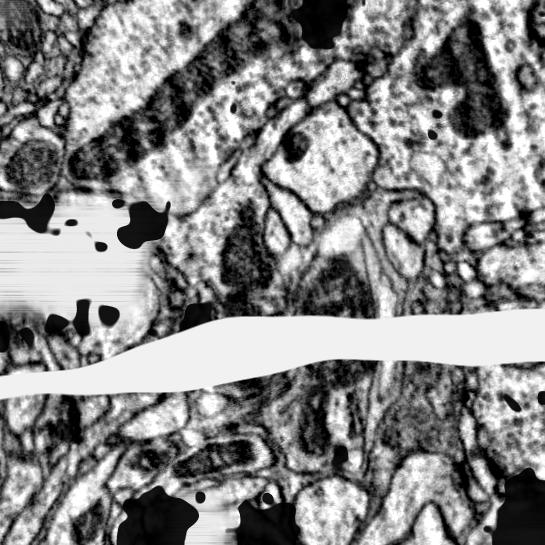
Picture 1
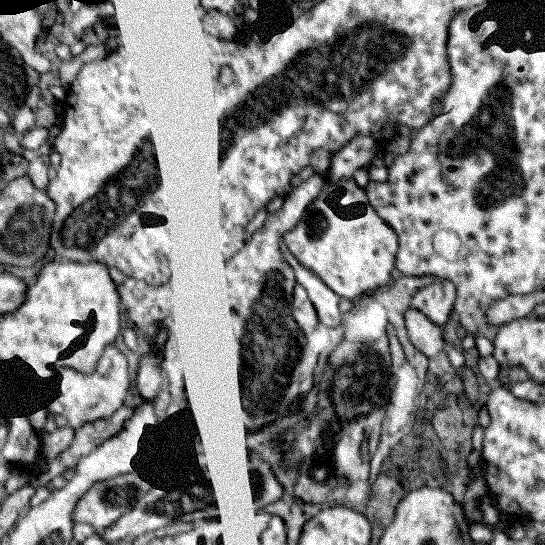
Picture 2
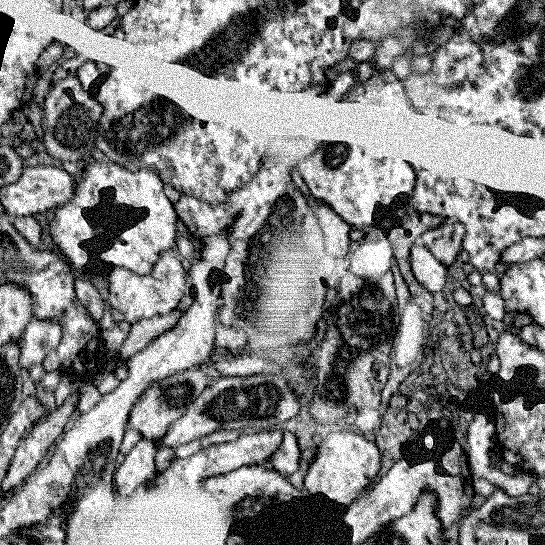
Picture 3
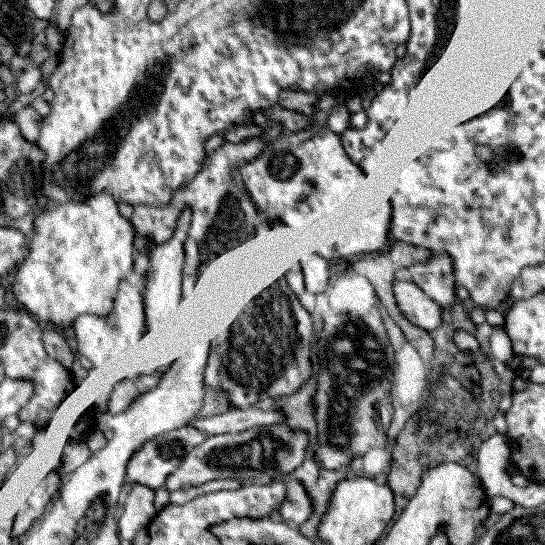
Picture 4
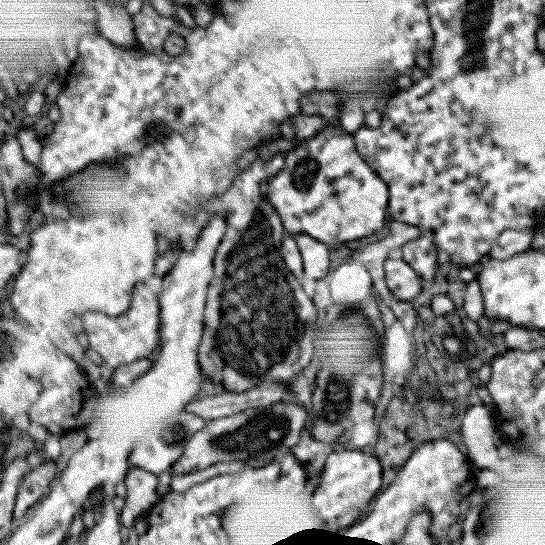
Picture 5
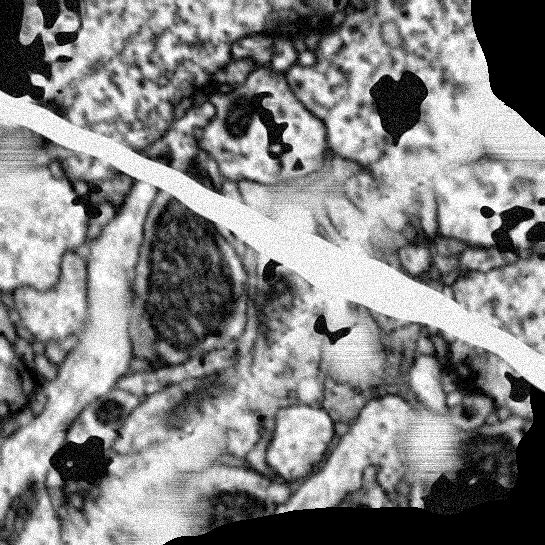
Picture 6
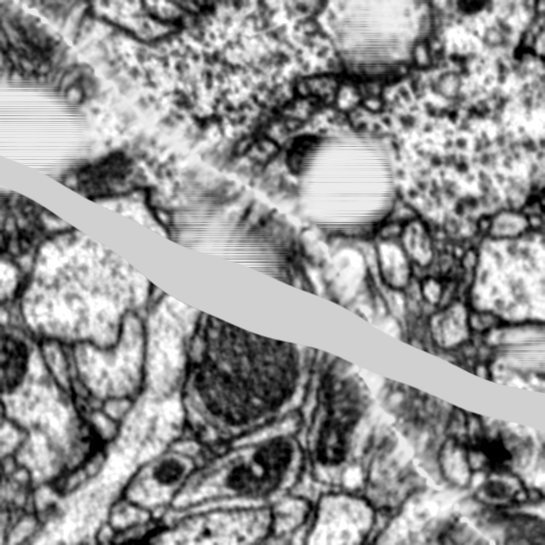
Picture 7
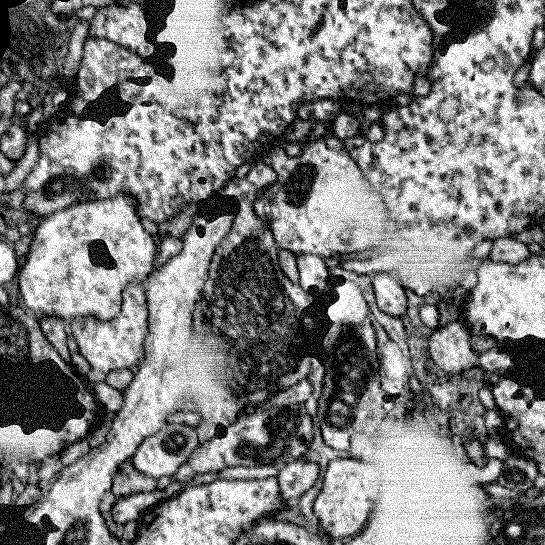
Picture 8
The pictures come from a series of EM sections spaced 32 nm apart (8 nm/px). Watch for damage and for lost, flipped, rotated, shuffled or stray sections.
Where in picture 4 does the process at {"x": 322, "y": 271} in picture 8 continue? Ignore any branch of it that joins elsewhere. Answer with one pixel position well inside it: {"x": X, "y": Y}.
{"x": 316, "y": 269}

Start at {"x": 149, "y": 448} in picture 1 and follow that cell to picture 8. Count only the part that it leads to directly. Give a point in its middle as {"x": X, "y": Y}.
{"x": 160, "y": 455}

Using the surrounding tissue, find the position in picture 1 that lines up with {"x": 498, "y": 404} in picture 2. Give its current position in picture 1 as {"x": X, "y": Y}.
{"x": 488, "y": 374}

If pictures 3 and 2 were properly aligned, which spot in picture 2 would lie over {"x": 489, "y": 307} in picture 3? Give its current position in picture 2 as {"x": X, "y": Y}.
{"x": 481, "y": 368}

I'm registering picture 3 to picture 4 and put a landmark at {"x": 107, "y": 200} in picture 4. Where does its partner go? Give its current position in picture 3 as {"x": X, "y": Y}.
{"x": 155, "y": 176}

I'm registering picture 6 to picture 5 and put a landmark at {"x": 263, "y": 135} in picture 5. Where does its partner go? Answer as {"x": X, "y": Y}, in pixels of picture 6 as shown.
{"x": 195, "y": 84}

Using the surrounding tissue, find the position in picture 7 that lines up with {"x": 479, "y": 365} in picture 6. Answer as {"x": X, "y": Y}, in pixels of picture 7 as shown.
{"x": 505, "y": 446}

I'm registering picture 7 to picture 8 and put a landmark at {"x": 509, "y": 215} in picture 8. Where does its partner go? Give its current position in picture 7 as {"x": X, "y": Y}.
{"x": 511, "y": 187}

